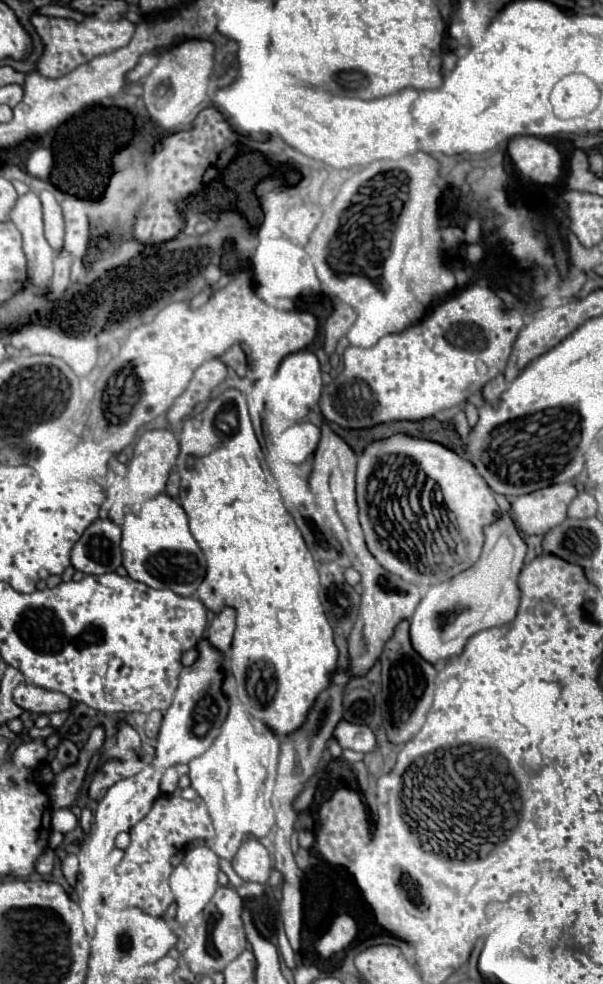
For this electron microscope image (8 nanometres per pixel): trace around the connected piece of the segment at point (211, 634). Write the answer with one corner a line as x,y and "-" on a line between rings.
226,607
222,613
218,613
210,623
206,635
214,649
218,649
220,653
228,653
234,635
234,609

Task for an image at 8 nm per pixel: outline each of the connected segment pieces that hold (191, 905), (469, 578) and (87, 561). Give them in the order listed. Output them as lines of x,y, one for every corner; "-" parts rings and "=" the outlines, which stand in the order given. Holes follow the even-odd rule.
208,845
192,847
186,853
186,857
182,859
182,863
178,867
174,867
174,871
170,875
170,887
172,887
174,899
178,903
178,913
176,913
178,923
184,925
190,919
194,919
198,913
202,913
202,909
208,905
214,891
218,889
218,873
220,873
220,859
=
496,511
494,523
484,527
484,537
486,537
486,541
484,541
480,559
470,569
456,575
454,579
444,581
440,585
432,585
410,619
412,649
430,665
438,665
440,661
448,661
450,657
460,655
464,643
478,631
490,629
490,627
500,627
500,625
506,625
516,619
516,611
520,605
518,577
524,567
528,545
522,539
512,515
504,515
500,511
-
464,599
466,601
472,599
474,609
470,607
468,615
464,613
464,617
458,617
456,623
448,625
448,629
438,631
438,621
436,621
438,613
450,611
452,607
466,605
=
96,519
72,547
70,561
74,569
88,575
116,571
122,563
120,527
110,519

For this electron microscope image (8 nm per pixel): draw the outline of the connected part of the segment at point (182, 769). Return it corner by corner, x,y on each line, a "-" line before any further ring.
174,765
162,775
162,791
176,791
176,783
182,775
188,773
188,765

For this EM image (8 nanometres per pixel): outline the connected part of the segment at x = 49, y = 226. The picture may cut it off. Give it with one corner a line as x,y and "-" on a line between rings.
50,191
40,193
42,209
44,209
44,235
50,247
58,253
62,251
62,241
64,241
64,219
62,219
62,209
56,197

